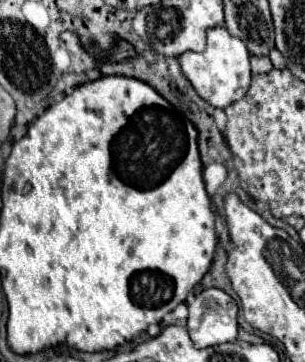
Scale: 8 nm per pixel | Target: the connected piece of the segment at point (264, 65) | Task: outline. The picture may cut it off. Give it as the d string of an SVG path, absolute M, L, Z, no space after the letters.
M252 55L250 63L252 63L252 73L268 73L272 69L272 63L270 63L268 57L256 57L256 55Z

